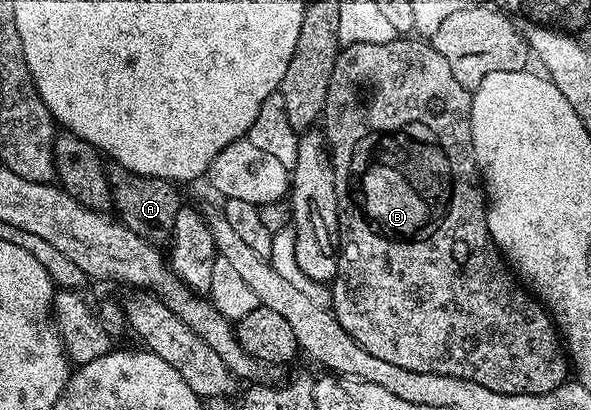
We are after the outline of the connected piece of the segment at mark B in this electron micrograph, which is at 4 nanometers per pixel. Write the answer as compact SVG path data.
M398 36L387 44L351 44L344 47L335 60L335 72L331 72L331 84L327 88L327 100L323 111L323 133L333 159L335 192L337 193L337 224L339 249L337 274L331 283L333 303L331 309L339 324L371 356L387 360L399 368L424 374L442 374L471 380L491 388L500 394L546 394L567 381L571 366L563 339L546 307L518 279L510 269L500 250L493 243L487 228L487 199L479 181L477 161L473 155L471 132L471 108L473 95L451 72L447 60L435 52L432 41L417 36Z

